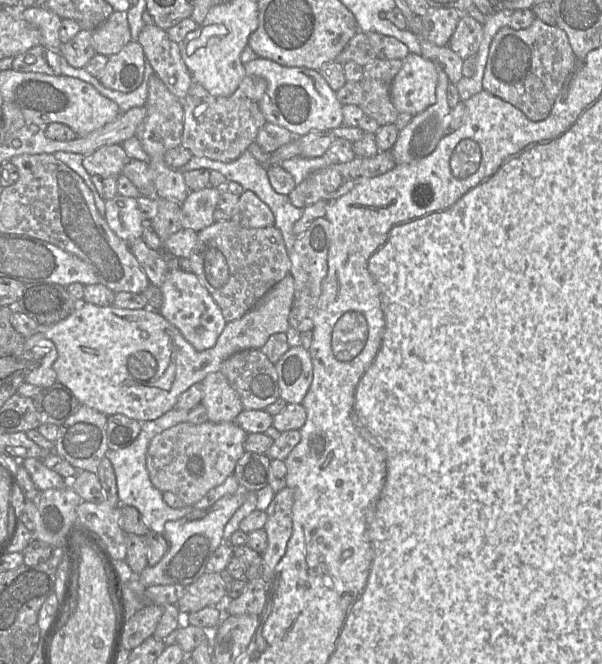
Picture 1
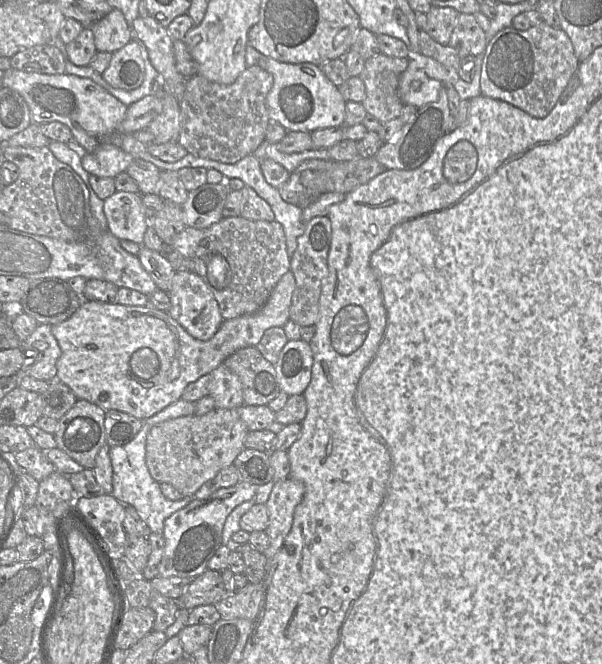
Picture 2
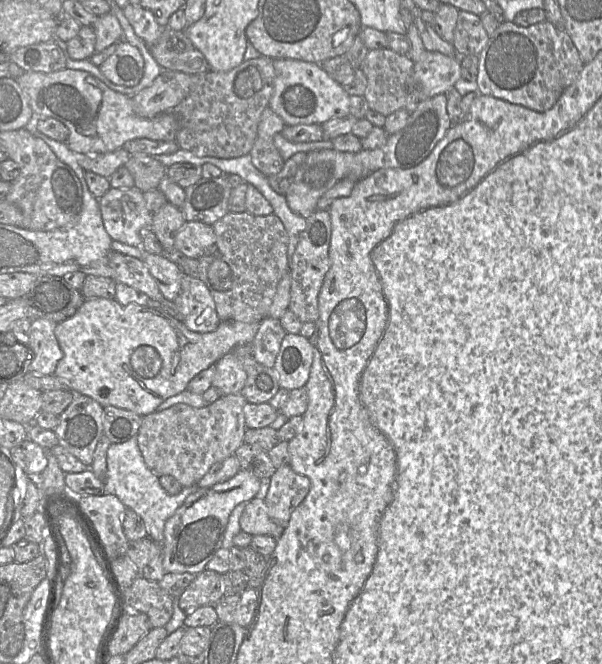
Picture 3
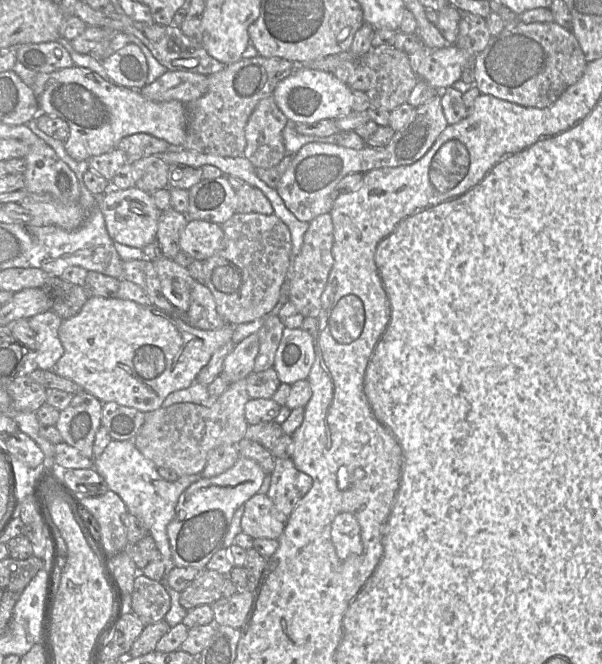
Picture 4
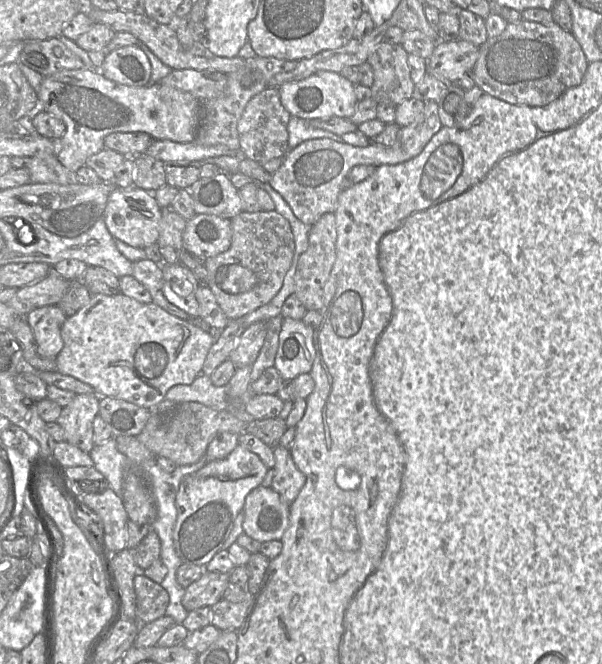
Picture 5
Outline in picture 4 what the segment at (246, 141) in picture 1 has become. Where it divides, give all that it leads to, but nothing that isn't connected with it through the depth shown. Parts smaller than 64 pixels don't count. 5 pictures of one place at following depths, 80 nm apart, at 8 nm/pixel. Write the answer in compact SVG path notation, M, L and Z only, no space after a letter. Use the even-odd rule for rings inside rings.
M256 56L226 65L221 71L208 75L208 90L187 104L186 139L181 149L201 154L238 157L246 147L245 127L258 103L273 92L277 84L296 69L291 61L278 57Z

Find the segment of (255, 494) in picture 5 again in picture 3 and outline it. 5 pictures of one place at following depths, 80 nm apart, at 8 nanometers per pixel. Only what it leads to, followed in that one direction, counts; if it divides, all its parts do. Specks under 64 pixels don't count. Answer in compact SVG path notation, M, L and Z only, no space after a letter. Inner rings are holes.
M256 497L248 501L240 517L240 527L252 536L269 535L275 539L280 538L285 529L269 516L265 501Z

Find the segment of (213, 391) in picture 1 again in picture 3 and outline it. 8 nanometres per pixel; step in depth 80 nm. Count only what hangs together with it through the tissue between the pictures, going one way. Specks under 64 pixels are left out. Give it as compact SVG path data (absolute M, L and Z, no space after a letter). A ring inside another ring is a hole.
M233 352L227 353L215 366L212 386L219 389L222 395L241 393L247 374L236 355Z

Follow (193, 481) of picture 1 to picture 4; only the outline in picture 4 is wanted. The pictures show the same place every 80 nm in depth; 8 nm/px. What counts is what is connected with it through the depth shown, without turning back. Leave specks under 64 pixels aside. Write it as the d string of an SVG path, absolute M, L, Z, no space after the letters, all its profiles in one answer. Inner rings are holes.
M246 380L231 383L211 407L183 402L145 413L145 420L134 438L136 448L156 467L170 468L179 477L200 473L208 453L222 444L238 444L245 438L248 422L245 405L250 399Z

